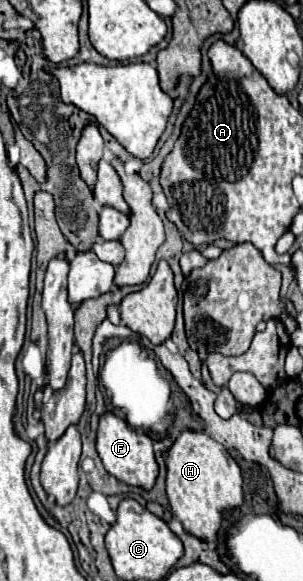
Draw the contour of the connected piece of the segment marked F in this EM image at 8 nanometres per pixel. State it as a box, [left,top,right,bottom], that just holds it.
[96,412,158,490]

